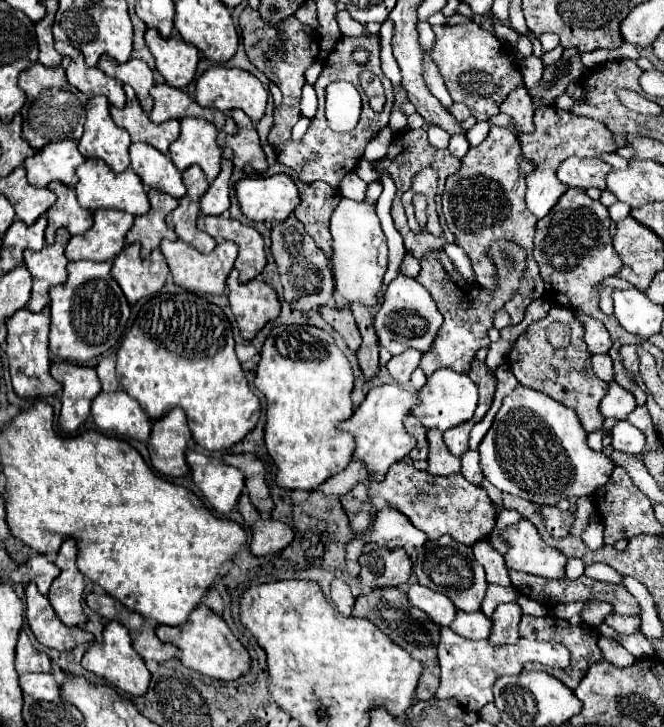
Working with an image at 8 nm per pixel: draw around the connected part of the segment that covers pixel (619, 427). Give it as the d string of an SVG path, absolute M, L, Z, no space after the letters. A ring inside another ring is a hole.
M617 421L615 427L611 429L613 437L613 449L623 451L623 453L633 453L639 455L645 447L645 435L641 429L631 425L629 421Z

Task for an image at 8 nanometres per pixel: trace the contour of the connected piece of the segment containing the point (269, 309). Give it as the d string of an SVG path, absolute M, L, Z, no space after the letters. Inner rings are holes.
M237 269L231 271L227 279L231 311L239 323L241 337L251 341L267 321L279 315L279 299L275 289L269 283L251 279L249 283L239 283Z

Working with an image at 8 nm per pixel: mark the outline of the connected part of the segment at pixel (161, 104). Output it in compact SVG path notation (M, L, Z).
M155 85L151 89L151 97L155 99L155 107L149 117L153 123L179 119L179 93L183 93L183 91L169 87L169 85Z

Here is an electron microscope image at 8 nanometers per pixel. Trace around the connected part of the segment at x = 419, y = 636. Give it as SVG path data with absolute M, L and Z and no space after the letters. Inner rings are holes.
M397 587L389 589L373 589L367 595L359 595L353 607L353 617L367 617L373 621L385 635L389 635L397 645L401 645L407 653L423 663L423 675L417 685L417 697L427 701L435 695L439 685L439 661L437 661L437 643L439 643L439 627L417 607L409 605L405 591Z

